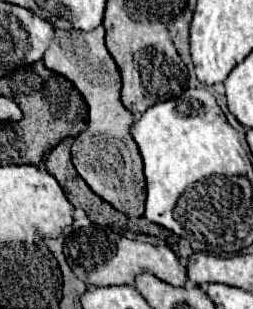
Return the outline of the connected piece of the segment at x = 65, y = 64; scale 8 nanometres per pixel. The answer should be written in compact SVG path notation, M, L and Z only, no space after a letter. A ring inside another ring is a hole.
M102 25L92 31L58 29L44 55L44 63L48 69L70 79L88 103L88 129L72 143L72 163L78 175L98 197L108 201L120 213L142 217L146 183L142 173L142 157L136 141L130 135L134 115L120 101L120 73L104 45L104 35Z

